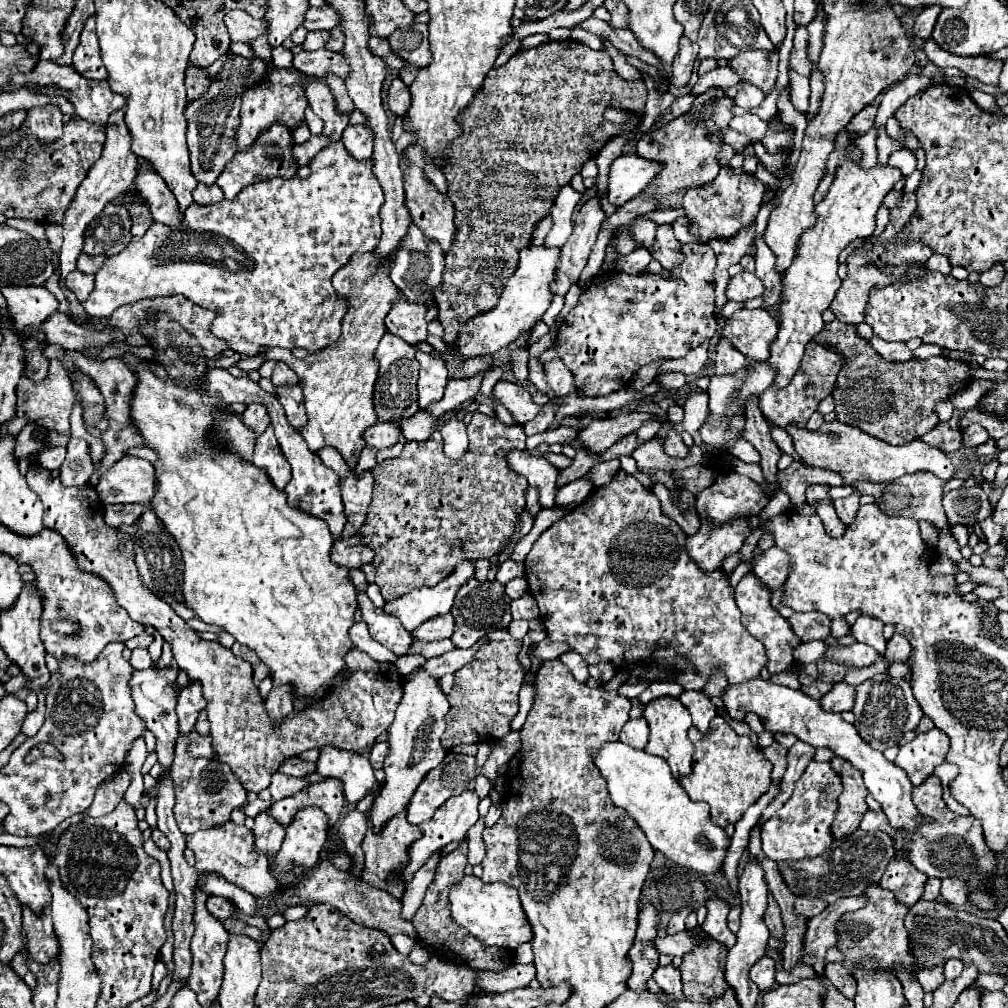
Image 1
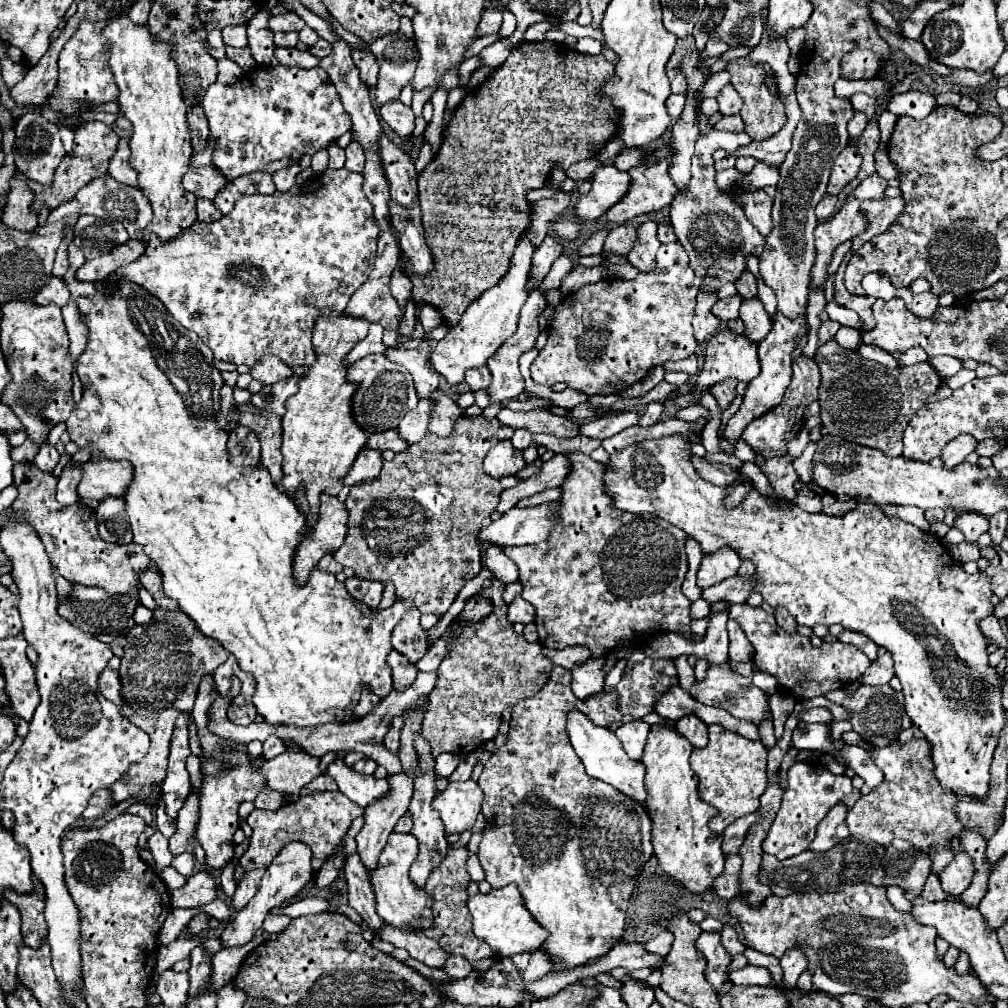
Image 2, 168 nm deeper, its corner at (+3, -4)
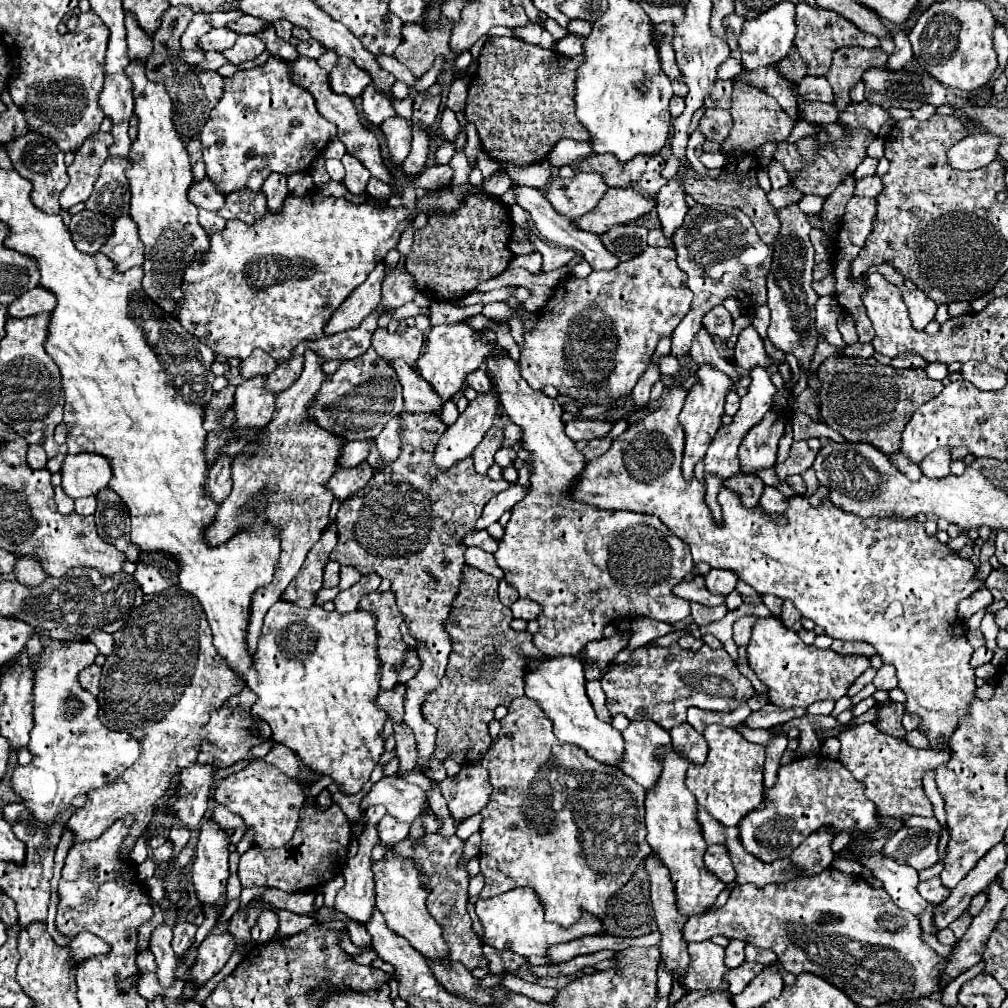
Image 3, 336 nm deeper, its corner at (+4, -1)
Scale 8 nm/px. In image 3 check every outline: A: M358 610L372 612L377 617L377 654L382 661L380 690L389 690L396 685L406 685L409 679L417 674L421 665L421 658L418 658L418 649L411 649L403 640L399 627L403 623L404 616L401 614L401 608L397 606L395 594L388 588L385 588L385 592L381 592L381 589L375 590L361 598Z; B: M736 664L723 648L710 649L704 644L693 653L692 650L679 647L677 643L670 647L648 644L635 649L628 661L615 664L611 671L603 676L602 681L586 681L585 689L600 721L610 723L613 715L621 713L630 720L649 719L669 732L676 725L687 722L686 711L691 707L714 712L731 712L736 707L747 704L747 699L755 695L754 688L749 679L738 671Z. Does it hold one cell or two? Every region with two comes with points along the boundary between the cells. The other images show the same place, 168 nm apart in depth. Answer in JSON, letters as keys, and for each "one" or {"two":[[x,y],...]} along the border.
{"A":{"two":[[410,648],[402,661],[397,675],[398,684]]},"B":{"two":[[602,681],[601,688],[605,696],[605,705],[611,716]]}}

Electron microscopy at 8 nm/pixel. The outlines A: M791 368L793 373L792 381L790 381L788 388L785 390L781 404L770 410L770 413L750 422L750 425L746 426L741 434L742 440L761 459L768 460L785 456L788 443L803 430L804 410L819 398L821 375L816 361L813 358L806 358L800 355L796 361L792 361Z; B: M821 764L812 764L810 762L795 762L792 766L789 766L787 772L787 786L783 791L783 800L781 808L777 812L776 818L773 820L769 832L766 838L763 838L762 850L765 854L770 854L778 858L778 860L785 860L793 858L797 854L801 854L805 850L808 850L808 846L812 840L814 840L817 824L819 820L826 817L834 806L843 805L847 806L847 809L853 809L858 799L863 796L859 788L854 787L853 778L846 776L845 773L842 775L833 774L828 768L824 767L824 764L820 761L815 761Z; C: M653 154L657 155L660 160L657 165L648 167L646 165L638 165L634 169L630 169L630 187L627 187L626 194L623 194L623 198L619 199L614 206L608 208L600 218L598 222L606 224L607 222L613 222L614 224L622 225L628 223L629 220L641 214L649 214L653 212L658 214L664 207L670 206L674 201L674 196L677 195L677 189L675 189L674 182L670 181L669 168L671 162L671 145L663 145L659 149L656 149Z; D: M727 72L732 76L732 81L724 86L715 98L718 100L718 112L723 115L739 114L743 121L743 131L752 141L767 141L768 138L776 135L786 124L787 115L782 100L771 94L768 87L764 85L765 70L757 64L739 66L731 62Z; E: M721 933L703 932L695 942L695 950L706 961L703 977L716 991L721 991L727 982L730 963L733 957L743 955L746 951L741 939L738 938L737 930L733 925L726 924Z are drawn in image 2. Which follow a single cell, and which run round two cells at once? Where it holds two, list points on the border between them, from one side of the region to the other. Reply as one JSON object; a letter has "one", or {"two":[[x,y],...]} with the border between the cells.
{"A":"one","B":"one","C":"one","D":{"two":[[731,83],[741,100],[739,113]]},"E":{"two":[[720,933],[721,945],[732,957]]}}

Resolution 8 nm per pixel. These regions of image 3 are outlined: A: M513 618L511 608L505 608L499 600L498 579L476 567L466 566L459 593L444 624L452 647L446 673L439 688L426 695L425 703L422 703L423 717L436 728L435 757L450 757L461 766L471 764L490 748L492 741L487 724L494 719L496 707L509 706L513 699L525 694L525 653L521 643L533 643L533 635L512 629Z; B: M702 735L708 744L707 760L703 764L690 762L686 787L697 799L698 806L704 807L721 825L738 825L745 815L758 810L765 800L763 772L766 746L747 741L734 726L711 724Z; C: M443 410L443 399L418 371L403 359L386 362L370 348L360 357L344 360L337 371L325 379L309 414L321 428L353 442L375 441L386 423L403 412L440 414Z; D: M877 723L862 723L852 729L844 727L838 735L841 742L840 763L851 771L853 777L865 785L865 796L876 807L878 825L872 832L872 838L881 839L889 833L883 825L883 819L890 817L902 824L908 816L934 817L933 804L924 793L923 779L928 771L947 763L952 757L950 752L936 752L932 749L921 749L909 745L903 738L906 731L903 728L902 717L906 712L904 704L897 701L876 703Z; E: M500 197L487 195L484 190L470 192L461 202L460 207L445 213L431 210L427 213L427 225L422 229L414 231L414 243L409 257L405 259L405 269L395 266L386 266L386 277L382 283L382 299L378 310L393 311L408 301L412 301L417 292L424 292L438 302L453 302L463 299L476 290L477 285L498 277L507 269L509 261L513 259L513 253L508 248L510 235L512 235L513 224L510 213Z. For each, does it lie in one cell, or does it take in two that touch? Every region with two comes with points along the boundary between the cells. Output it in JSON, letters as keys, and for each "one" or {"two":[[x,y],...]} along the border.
{"A":"one","B":"one","C":{"two":[[389,362],[388,364],[396,373],[397,380],[401,386],[404,411]]},"D":{"two":[[873,725],[882,732],[902,738]]},"E":{"two":[[405,268],[412,276],[418,291]]}}

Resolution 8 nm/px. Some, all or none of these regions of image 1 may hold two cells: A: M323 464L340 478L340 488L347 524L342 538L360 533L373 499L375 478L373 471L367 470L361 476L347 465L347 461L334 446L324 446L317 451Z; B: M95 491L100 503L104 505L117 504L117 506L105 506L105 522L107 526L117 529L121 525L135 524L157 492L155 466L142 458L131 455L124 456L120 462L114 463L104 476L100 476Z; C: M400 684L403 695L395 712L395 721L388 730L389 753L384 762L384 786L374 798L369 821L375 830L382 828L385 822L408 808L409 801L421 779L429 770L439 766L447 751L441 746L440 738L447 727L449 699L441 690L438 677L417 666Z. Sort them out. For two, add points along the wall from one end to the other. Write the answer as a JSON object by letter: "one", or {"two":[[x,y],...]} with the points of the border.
{"A":"one","B":{"two":[[117,504],[138,502],[146,506]]},"C":"one"}

